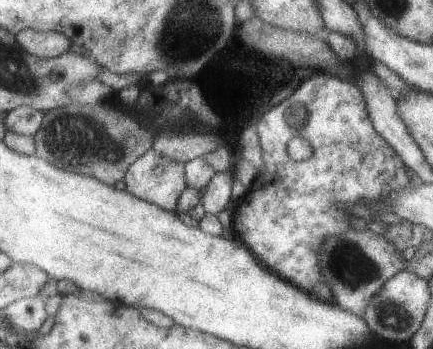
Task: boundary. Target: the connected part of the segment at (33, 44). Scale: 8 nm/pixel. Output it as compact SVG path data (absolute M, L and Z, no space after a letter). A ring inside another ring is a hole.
M24 30L18 34L23 47L31 54L41 59L55 59L71 51L73 41L68 35L57 31L39 32L37 30Z

